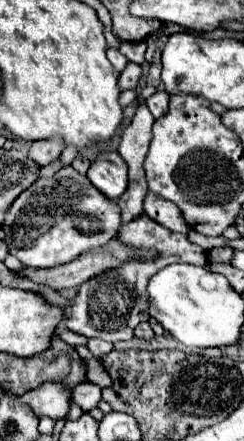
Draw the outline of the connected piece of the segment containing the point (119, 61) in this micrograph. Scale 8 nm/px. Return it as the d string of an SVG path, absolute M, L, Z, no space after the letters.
M114 47L108 49L108 59L110 59L110 63L114 65L116 71L122 71L126 67L126 63L128 63L128 59L118 49L114 49Z

